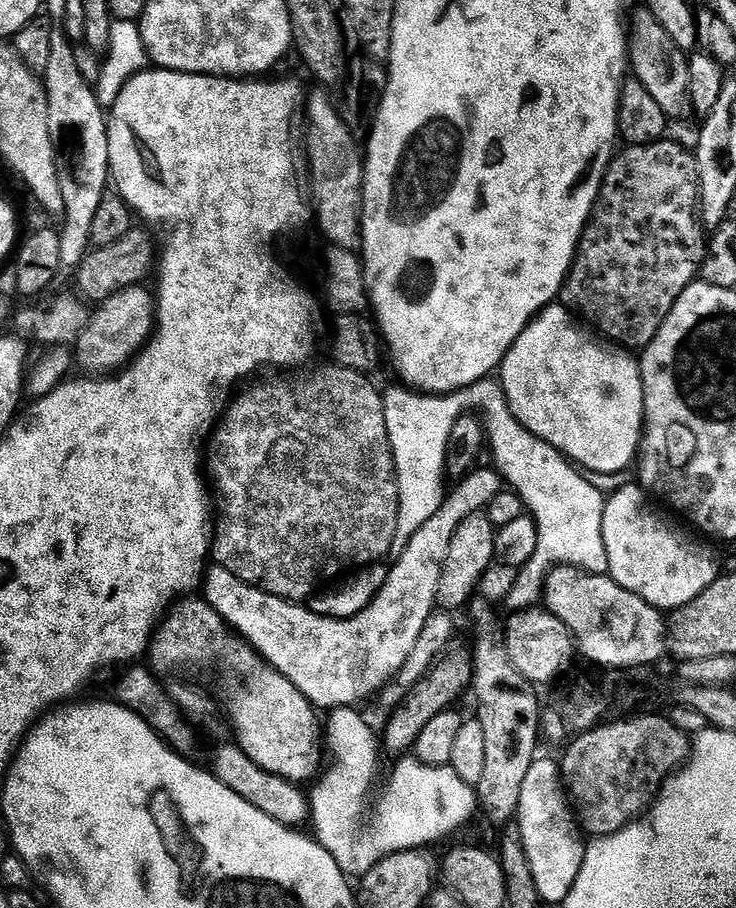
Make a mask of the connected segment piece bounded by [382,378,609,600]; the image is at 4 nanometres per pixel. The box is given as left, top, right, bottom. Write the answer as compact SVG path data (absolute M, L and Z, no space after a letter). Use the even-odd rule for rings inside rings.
M495 379L480 380L471 384L470 387L445 394L421 393L398 384L398 386L392 386L388 390L386 388L382 395L384 398L383 408L386 414L388 441L391 442L392 456L395 458L396 485L399 487L399 524L401 529L408 532L416 531L440 509L446 495L443 478L446 478L453 428L467 412L476 412L478 411L476 409L483 408L492 417L492 428L490 424L488 434L488 446L489 449L492 448L493 465L503 476L505 483L516 490L527 506L525 509L538 525L537 532L539 532L539 536L536 552L517 573L514 582L515 586L520 588L520 592L524 592L524 588L528 588L528 592L532 592L532 584L536 584L536 596L542 600L544 596L544 581L553 568L574 567L592 576L605 575L608 572L609 562L603 541L605 493L602 494L600 488L583 475L556 447L550 446L544 439L540 439L536 435L530 434L517 422L504 397L503 388L500 387ZM528 572L536 572L536 580L528 580Z

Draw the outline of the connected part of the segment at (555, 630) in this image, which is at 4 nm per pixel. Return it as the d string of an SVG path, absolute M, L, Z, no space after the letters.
M531 608L517 611L512 618L506 622L506 645L509 659L513 666L533 685L546 684L552 681L568 665L573 658L576 658L576 641L569 627L561 619L544 608Z

